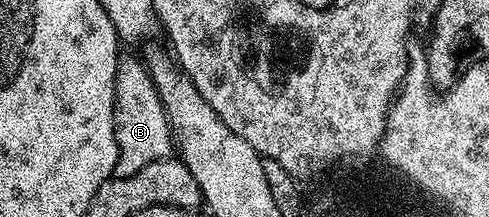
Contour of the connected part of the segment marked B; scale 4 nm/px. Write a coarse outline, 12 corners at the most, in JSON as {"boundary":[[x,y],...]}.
{"boundary":[[139,58],[116,70],[115,174],[174,151],[172,126]]}

